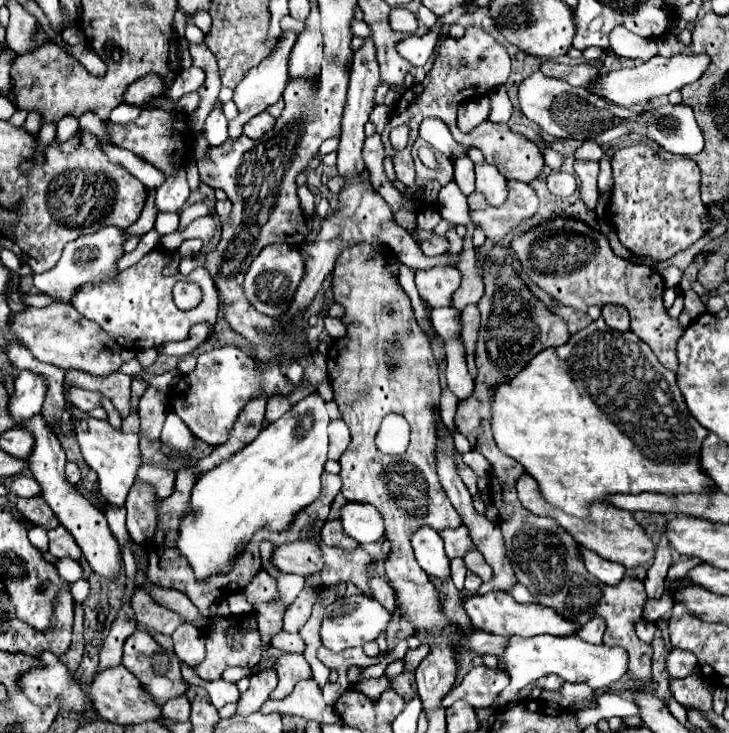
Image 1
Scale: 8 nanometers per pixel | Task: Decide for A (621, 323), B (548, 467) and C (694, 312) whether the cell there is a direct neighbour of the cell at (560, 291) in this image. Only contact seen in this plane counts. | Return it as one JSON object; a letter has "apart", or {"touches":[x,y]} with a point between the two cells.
{"A":{"touches":[624,307]},"B":{"touches":[652,351]},"C":{"touches":[681,323]}}

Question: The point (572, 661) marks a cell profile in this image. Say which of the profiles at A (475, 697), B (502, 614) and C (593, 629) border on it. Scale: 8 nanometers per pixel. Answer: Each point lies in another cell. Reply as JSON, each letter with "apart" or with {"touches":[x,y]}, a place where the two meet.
{"A":{"touches":[505,687]},"B":{"touches":[542,634]},"C":{"touches":[588,641]}}

